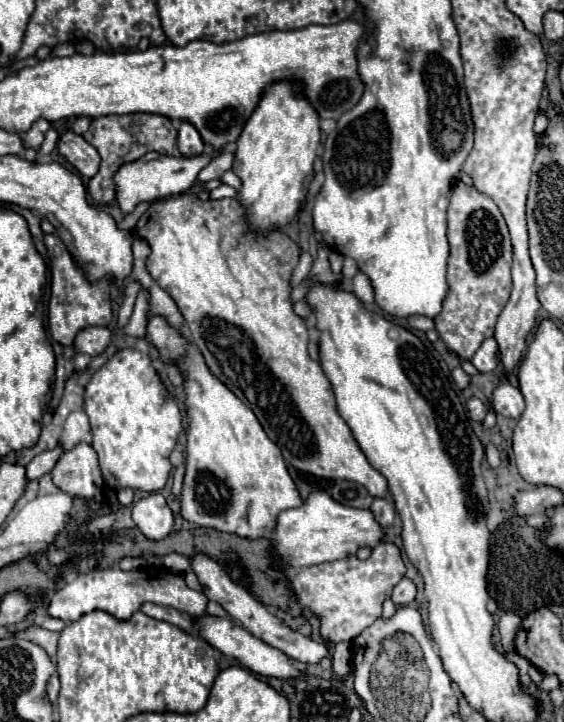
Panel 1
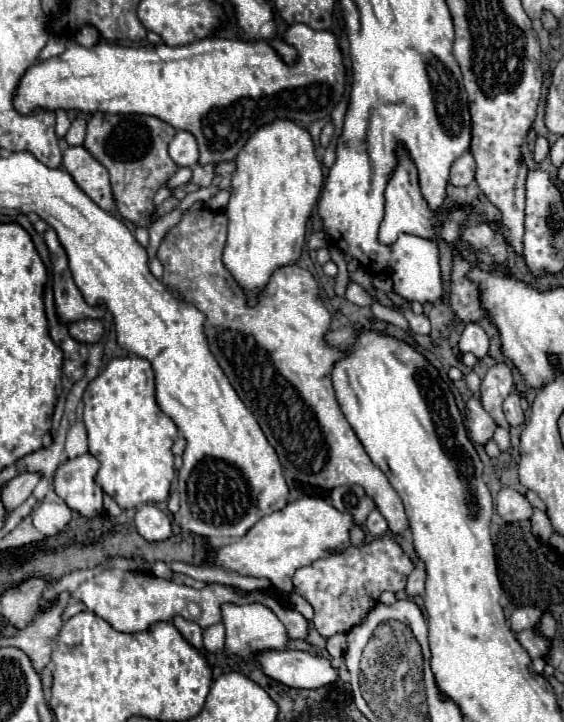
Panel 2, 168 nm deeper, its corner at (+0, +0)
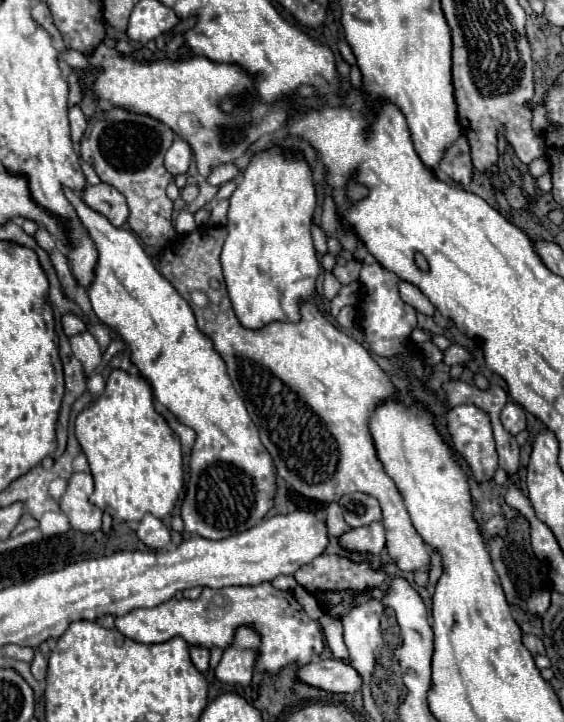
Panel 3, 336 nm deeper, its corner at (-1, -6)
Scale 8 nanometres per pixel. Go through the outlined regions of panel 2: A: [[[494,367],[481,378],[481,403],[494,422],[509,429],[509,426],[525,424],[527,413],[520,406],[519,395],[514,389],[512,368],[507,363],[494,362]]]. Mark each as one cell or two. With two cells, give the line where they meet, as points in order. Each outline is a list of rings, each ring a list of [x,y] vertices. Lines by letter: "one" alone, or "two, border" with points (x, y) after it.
A: two, border (514, 391), (502, 403), (503, 413), (509, 425)

